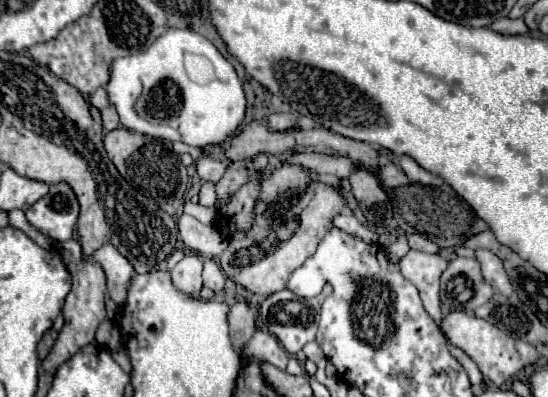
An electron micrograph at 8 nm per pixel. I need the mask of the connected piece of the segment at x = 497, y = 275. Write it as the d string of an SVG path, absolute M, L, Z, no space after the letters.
M476 250L476 256L478 264L482 266L482 276L484 280L498 292L502 292L504 296L510 296L512 294L512 284L510 284L510 278L506 276L504 268L502 268L502 260L492 254L490 250Z

